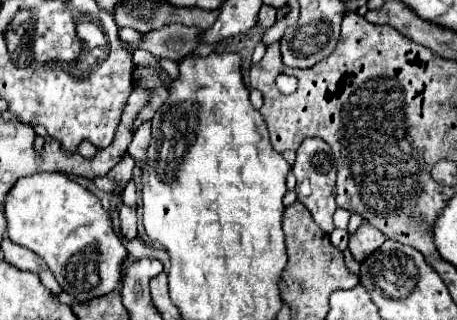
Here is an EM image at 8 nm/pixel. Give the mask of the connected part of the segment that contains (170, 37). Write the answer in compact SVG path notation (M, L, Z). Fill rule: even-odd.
M166 25L158 31L148 33L140 47L150 51L156 57L168 57L168 59L176 61L196 49L198 33L200 33L200 29L194 29L194 27Z

